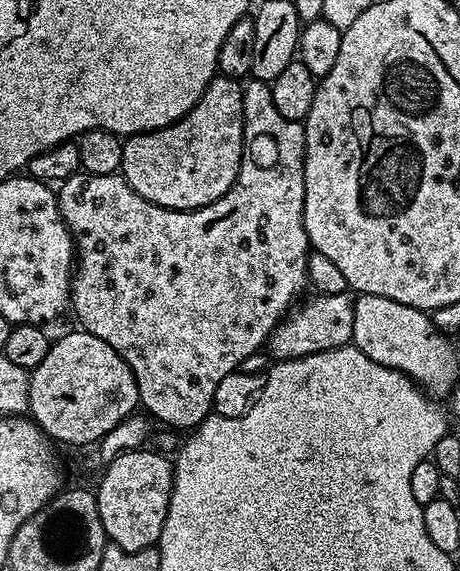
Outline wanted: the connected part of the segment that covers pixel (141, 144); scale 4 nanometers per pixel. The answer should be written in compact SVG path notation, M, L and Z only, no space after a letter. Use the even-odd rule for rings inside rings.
M217 75L201 99L180 121L148 133L130 134L123 142L121 176L146 201L166 209L200 209L221 199L237 179L243 158L243 85L236 78Z

